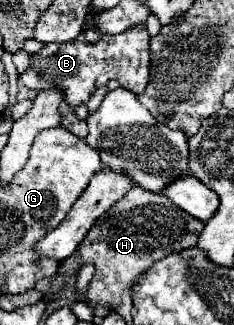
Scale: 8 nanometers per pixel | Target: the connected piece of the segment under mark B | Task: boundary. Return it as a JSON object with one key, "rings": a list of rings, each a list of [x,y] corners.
{"rings":[[[134,25],[132,29],[126,29],[124,33],[118,35],[100,35],[96,43],[88,43],[82,39],[82,35],[76,41],[70,43],[46,43],[38,53],[32,53],[30,57],[30,67],[22,73],[18,73],[18,81],[26,89],[34,91],[44,91],[44,89],[60,89],[64,95],[64,101],[76,109],[82,103],[88,103],[92,93],[106,85],[110,79],[116,79],[122,87],[134,91],[134,93],[144,93],[148,79],[150,79],[150,35],[146,31],[146,25]]]}

